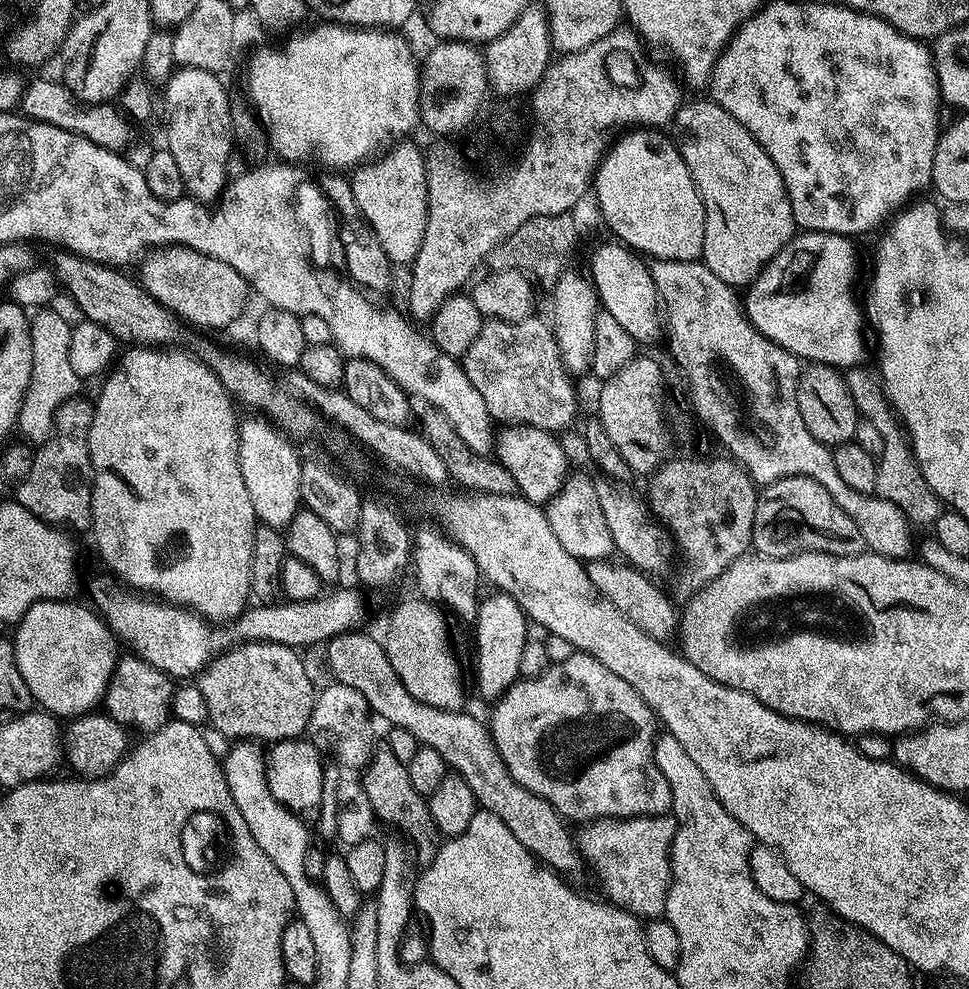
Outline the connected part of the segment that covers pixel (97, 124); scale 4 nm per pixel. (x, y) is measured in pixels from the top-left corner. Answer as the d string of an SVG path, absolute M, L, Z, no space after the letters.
M36 80L29 88L23 89L18 108L27 119L70 130L111 152L120 152L129 145L129 123L115 103L85 104L68 89L67 84L56 80Z

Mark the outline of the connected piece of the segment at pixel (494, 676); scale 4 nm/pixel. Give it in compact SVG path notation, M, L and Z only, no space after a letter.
M496 590L479 601L474 627L476 627L476 688L485 696L489 702L495 702L503 696L507 688L511 688L517 680L521 679L520 667L522 666L522 646L526 646L526 642L530 638L530 621L524 615L522 606L518 606L518 602L514 602L514 598L507 596L505 592Z

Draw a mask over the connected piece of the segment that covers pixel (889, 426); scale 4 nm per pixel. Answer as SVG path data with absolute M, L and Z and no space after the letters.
M861 365L847 369L844 377L851 398L854 399L857 415L863 421L873 424L875 429L879 431L882 442L884 442L884 452L877 459L878 481L875 487L875 495L884 501L894 503L894 506L898 506L913 525L926 524L926 526L932 526L944 511L944 505L927 486L912 453L905 431L885 398L879 379L873 373L871 375Z

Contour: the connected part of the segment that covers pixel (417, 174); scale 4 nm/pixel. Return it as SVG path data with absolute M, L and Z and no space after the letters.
M402 142L389 149L381 158L358 168L350 178L360 215L368 221L382 250L386 250L389 260L396 266L411 265L416 259L426 234L428 217L426 156L408 143L412 142Z

